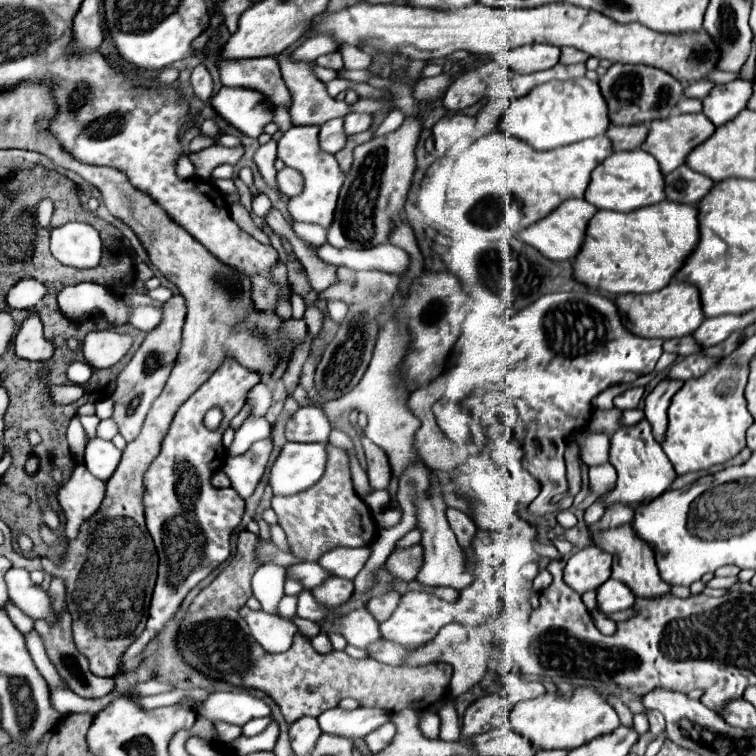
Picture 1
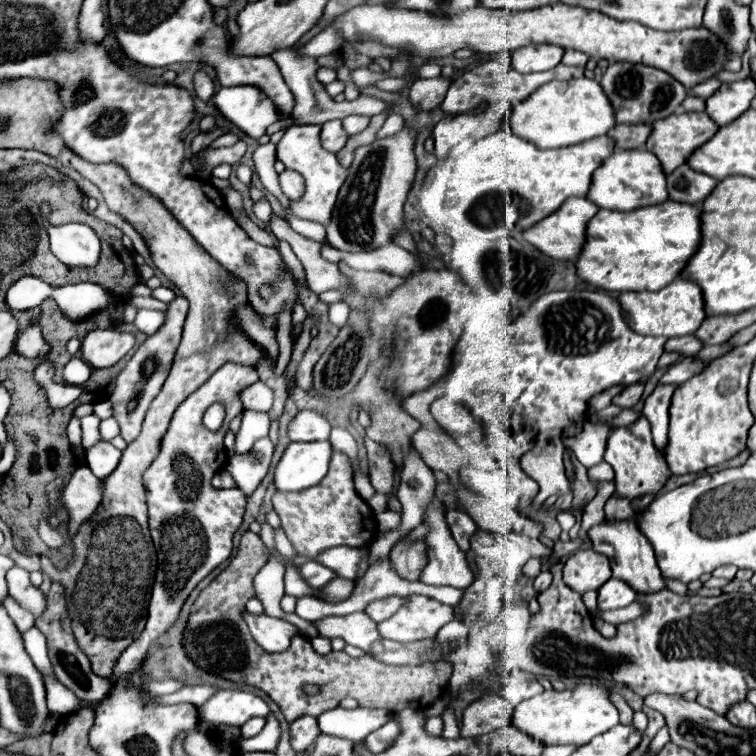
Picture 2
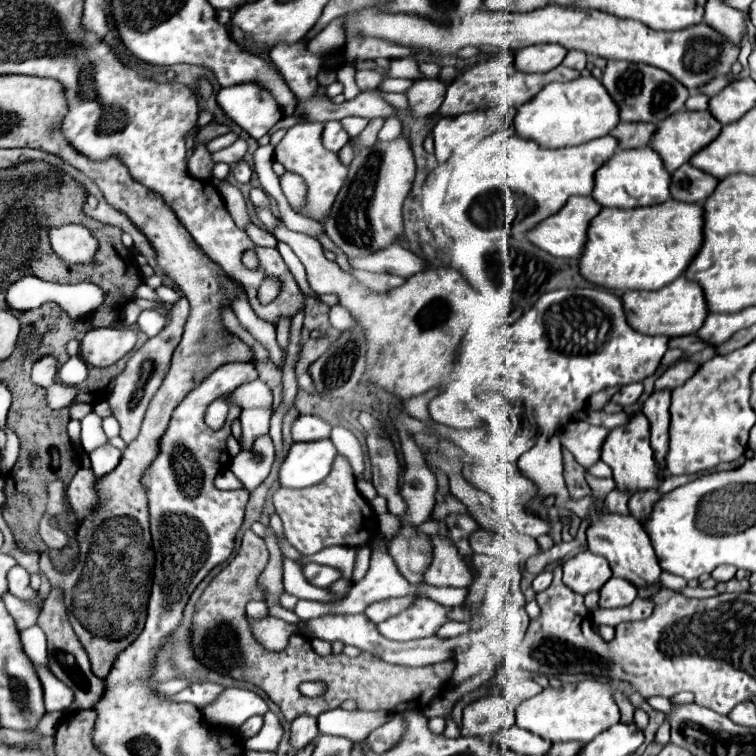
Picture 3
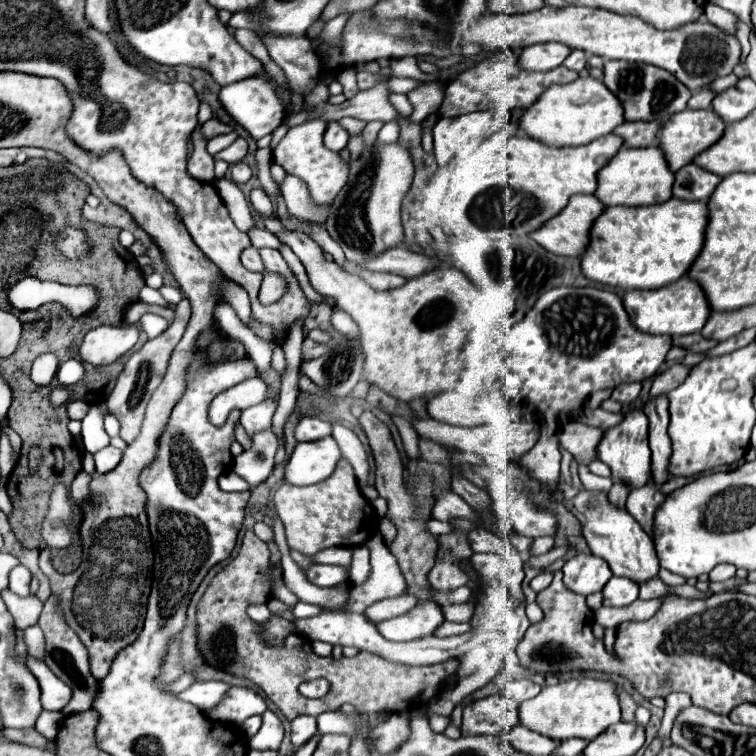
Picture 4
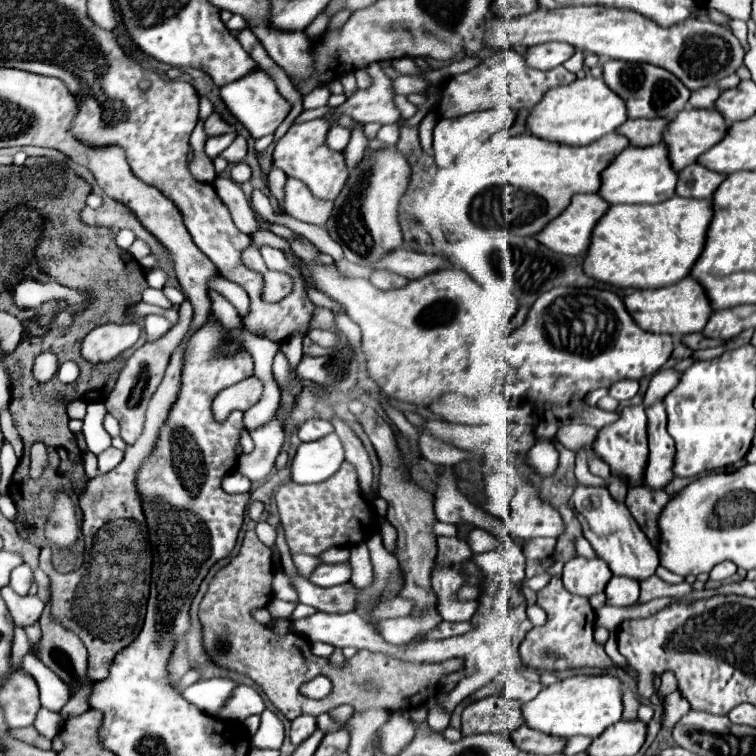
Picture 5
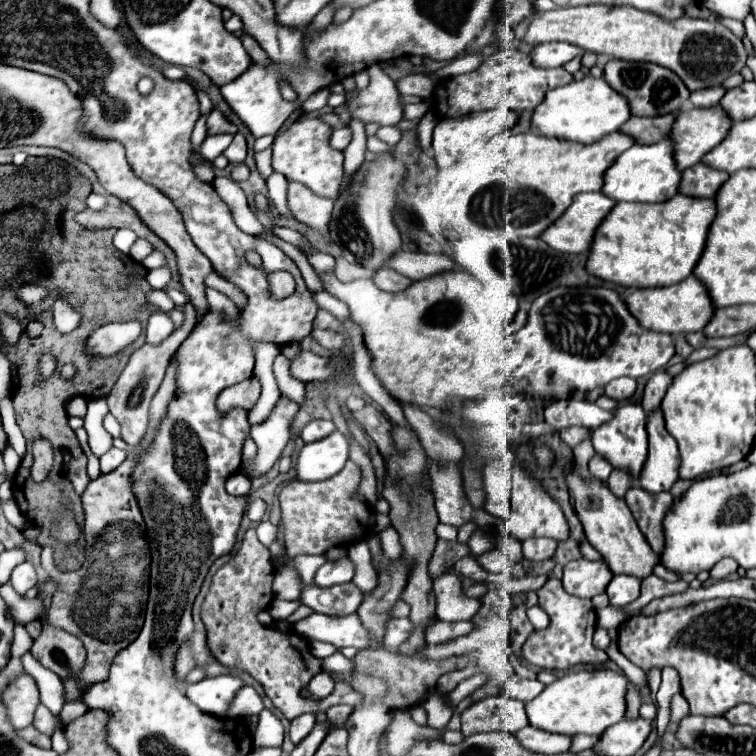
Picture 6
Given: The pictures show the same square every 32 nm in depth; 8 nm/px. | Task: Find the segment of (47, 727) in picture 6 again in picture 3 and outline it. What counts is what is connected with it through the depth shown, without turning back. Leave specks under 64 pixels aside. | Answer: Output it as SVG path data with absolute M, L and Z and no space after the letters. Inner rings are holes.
M48 712L48 714L40 720L38 732L40 732L40 734L46 734L46 736L54 736L56 724L60 722L60 718L62 718L62 712Z

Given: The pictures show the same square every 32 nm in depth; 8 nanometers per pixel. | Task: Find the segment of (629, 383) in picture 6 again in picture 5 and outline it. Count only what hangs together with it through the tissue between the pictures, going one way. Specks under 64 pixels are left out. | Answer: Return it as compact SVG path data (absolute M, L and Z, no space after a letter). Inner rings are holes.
M620 380L610 386L610 396L616 398L618 402L626 404L638 394L638 388L640 388L640 384L636 380Z

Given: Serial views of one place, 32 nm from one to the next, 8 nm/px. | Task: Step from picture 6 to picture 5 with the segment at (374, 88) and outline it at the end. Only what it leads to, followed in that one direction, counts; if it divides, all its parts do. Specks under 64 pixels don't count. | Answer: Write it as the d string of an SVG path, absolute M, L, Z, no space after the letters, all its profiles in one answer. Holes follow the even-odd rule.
M368 64L366 66L368 74L372 76L372 86L366 90L358 90L352 98L348 98L342 106L330 108L328 116L340 118L340 116L350 116L356 122L380 122L380 124L392 124L398 122L400 112L392 102L394 90L390 86L390 78L382 72L380 64Z

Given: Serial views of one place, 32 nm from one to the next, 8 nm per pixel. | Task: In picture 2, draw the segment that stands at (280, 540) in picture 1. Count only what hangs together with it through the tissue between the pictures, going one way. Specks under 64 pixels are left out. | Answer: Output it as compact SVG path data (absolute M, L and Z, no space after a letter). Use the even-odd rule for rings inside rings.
M281 528L274 529L274 535L275 535L275 544L278 552L288 557L295 557L297 555L296 551L290 544L284 531Z

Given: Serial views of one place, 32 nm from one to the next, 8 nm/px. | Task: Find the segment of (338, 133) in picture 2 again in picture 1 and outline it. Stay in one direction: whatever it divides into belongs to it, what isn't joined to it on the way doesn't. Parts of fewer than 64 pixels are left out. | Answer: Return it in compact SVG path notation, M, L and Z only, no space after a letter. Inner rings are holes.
M344 117L334 118L320 126L320 148L328 154L336 154L346 146L346 134L344 134Z

